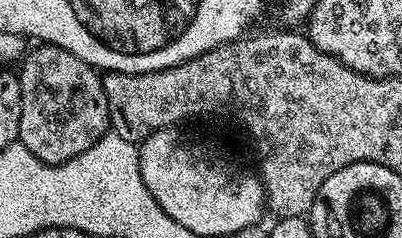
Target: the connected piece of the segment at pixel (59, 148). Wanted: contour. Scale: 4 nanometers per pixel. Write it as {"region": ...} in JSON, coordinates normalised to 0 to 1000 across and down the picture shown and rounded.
{"region":[[[104,181],[85,202],[52,244],[55,290],[42,294],[55,403],[45,592],[60,618],[70,618],[70,634],[80,634],[80,651],[90,651],[90,668],[100,668],[114,693],[154,693],[162,676],[177,676],[189,651],[219,634],[219,618],[239,605],[274,542],[269,416],[259,399],[246,294],[231,273],[209,265],[209,248],[137,189]]]}

